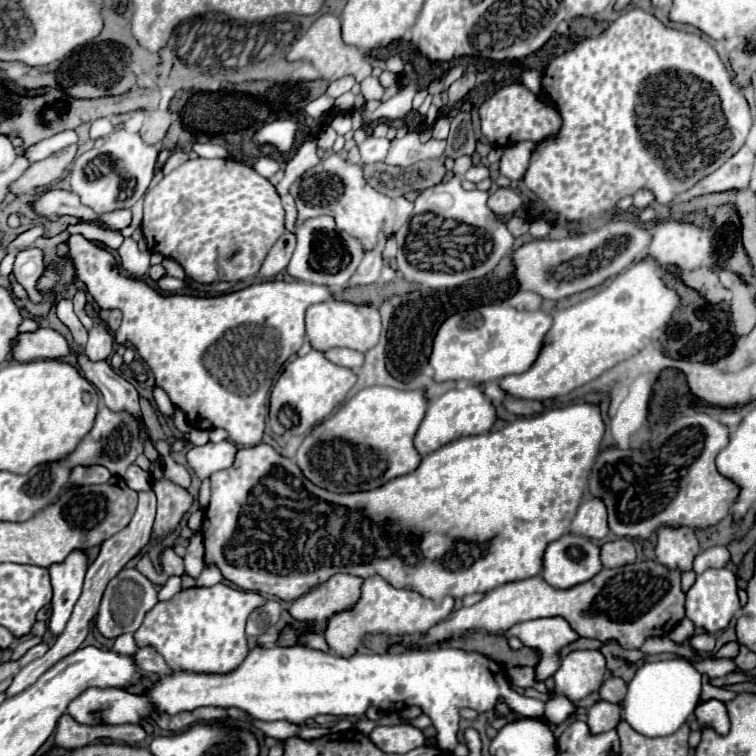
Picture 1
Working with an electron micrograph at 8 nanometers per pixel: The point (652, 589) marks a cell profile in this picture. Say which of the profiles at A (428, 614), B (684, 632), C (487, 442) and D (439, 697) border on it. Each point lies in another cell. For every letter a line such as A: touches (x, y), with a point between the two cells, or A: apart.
A: touches (429, 628)
B: touches (676, 625)
C: touches (512, 581)
D: touches (398, 652)

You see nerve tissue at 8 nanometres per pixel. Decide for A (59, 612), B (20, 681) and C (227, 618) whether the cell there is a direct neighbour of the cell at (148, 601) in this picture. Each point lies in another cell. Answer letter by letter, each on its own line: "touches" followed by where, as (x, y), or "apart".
A: apart
B: touches (106, 587)
C: touches (146, 615)

